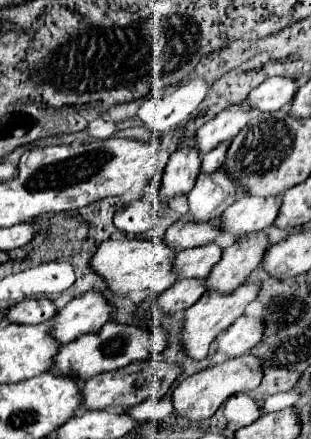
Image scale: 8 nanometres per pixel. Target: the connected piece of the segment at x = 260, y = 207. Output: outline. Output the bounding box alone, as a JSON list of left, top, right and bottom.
[222,194,282,240]

